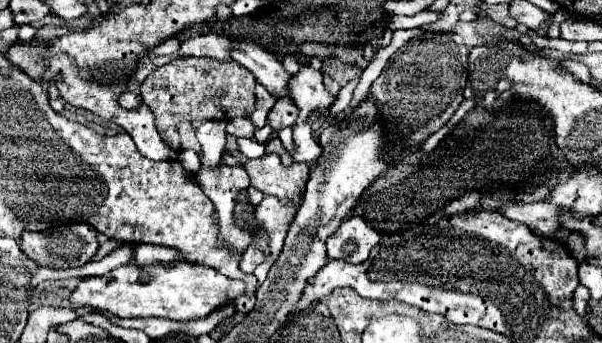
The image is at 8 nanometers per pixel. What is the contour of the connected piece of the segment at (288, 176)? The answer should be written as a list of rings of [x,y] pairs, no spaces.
[[[265,154],[257,160],[247,160],[241,164],[235,156],[225,158],[227,166],[243,166],[251,178],[251,186],[263,192],[263,196],[275,196],[283,204],[301,206],[305,184],[309,178],[307,162],[293,162],[291,166],[283,166],[277,154]]]

